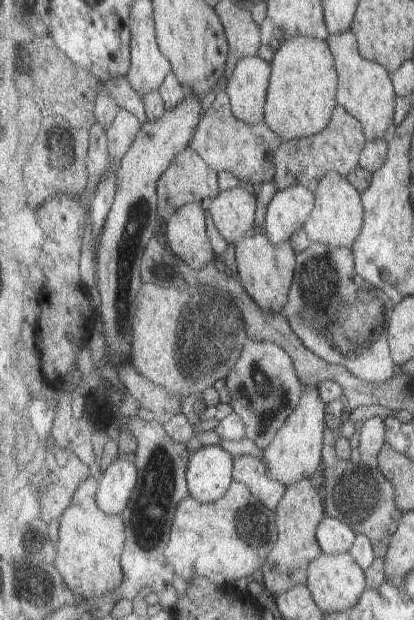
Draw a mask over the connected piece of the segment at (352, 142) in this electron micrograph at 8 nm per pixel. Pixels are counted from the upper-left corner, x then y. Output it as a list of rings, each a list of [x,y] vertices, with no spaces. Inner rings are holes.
[[[340,104],[327,130],[306,138],[287,140],[280,148],[276,157],[279,175],[275,181],[280,190],[302,183],[316,192],[322,179],[332,171],[339,171],[346,176],[353,173],[359,167],[369,142],[362,121]]]

